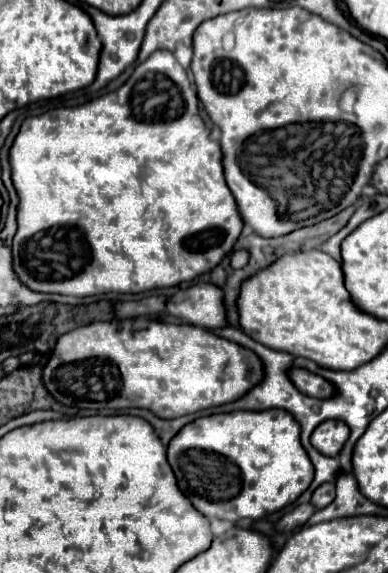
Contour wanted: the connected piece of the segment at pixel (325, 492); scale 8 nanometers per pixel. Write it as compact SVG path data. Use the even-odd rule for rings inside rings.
M325 482L321 484L315 492L313 492L313 498L311 502L317 506L317 508L325 508L327 504L331 504L335 498L335 484L333 482Z

